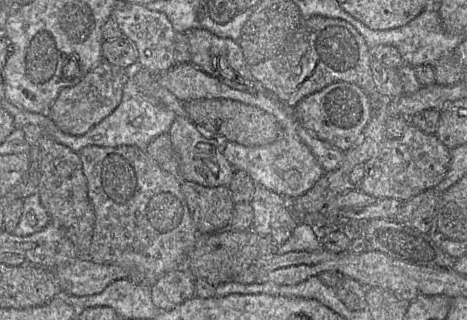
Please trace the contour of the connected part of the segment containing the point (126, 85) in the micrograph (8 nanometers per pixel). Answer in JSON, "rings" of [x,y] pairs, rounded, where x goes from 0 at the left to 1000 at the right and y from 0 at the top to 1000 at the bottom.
{"rings":[[[272,225],[263,259],[261,309],[253,334],[216,381],[171,425],[146,422],[133,413],[109,375],[99,394],[103,416],[122,447],[167,478],[184,456],[255,459],[291,456],[310,469],[317,447],[343,419],[358,419],[377,356],[360,341],[343,313],[323,303],[296,269],[285,244],[285,225]]]}

